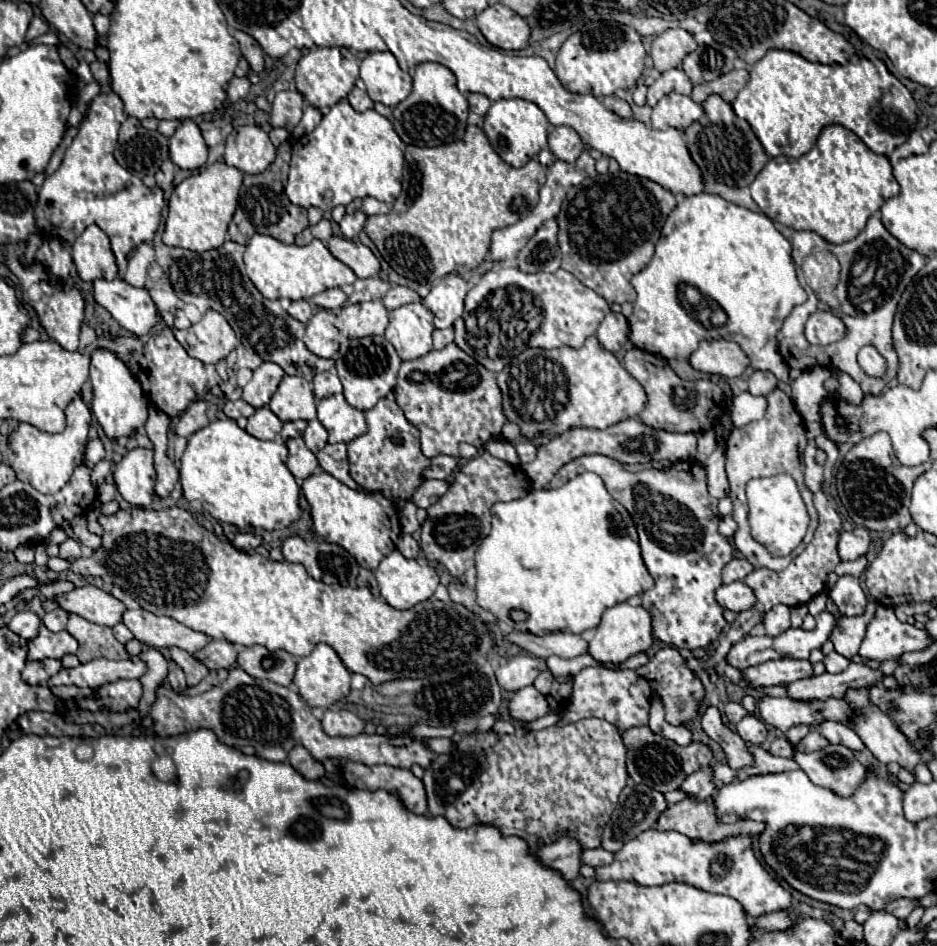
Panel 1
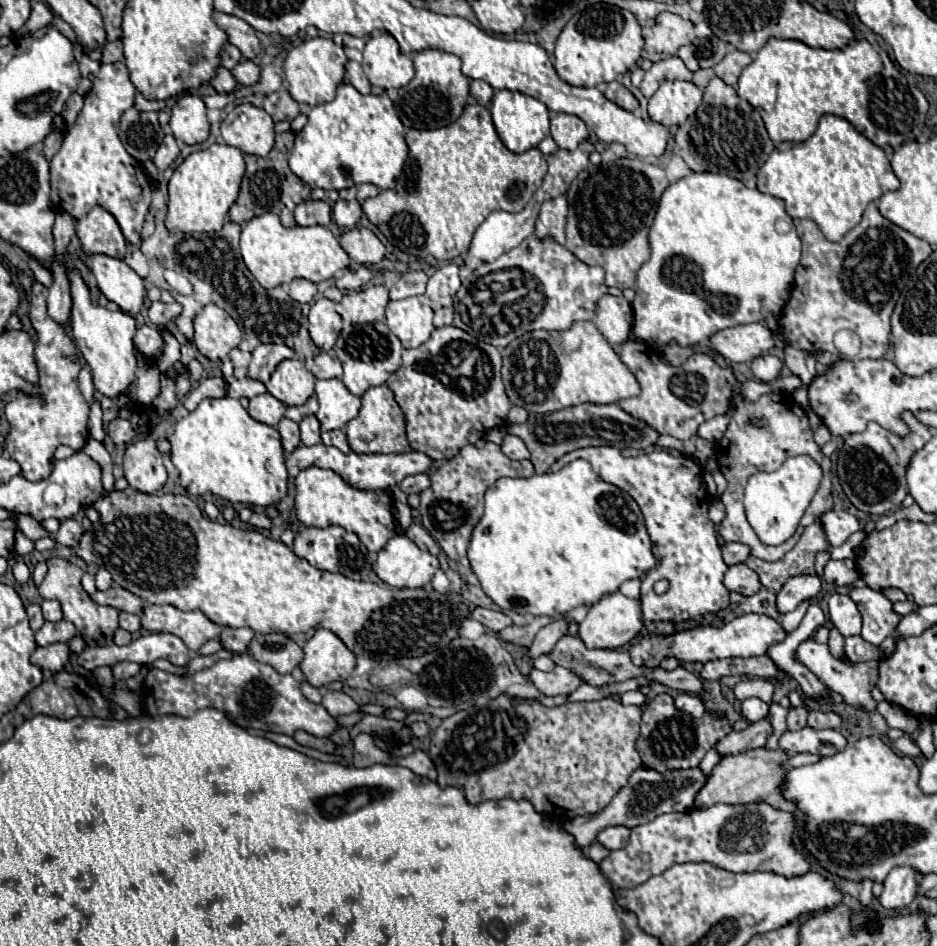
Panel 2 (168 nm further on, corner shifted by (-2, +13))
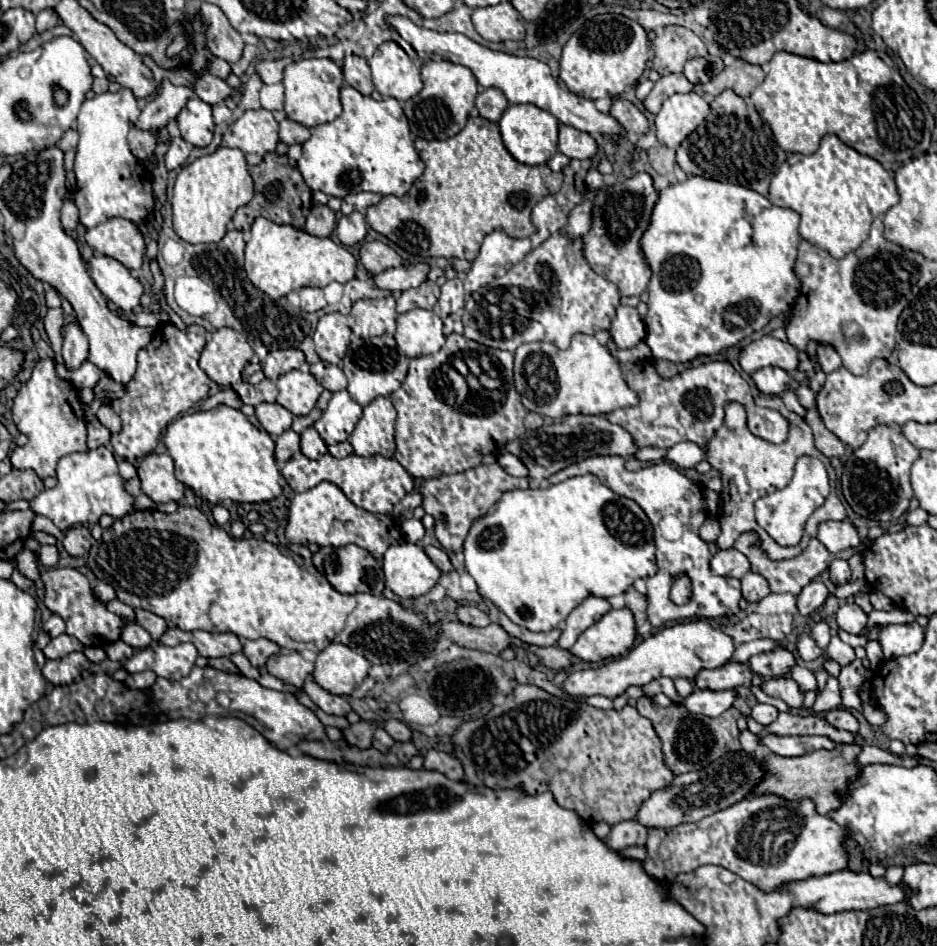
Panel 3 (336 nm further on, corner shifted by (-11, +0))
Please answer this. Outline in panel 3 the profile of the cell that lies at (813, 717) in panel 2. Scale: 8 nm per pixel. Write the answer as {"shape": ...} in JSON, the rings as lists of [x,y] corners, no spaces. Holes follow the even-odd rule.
{"shape":[[[834,708],[834,710],[826,712],[824,718],[826,718],[834,728],[858,732],[858,720],[856,720],[856,716],[854,716],[850,710],[846,710],[846,708]]]}

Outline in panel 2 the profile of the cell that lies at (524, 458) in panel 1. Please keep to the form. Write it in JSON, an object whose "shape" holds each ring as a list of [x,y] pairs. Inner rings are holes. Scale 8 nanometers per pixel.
{"shape":[[[505,435],[505,441],[503,441],[501,449],[503,449],[503,453],[505,453],[509,459],[521,461],[521,459],[529,459],[529,457],[531,457],[531,453],[527,453],[525,441],[523,441],[521,437],[515,437],[515,435]]]}

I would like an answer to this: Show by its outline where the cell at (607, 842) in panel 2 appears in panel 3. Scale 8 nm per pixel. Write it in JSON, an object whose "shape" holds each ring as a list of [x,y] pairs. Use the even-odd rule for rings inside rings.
{"shape":[[[624,820],[612,826],[610,834],[608,834],[608,842],[612,850],[624,850],[628,846],[640,846],[646,844],[646,836],[648,836],[648,828],[642,826],[636,820]]]}

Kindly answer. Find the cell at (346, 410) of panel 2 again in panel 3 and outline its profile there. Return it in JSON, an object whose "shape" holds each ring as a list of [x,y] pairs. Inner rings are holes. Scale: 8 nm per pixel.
{"shape":[[[340,390],[332,394],[328,408],[322,412],[320,420],[314,422],[314,428],[326,444],[346,442],[360,416],[362,406],[354,402],[346,390]]]}

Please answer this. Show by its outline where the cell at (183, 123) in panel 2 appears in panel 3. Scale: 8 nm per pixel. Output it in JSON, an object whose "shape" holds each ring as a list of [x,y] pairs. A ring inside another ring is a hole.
{"shape":[[[190,98],[186,106],[180,110],[178,118],[180,134],[186,142],[192,146],[208,146],[214,132],[214,120],[212,120],[212,108],[200,98]]]}

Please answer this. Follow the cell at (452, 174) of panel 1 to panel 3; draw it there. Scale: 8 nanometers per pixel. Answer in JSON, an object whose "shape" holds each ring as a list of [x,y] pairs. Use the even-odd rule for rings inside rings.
{"shape":[[[468,118],[466,126],[448,140],[416,140],[416,150],[424,160],[426,168],[422,178],[414,182],[410,192],[402,198],[398,196],[384,196],[376,206],[366,210],[366,222],[388,240],[398,244],[410,254],[422,258],[466,258],[474,260],[480,244],[486,234],[494,228],[512,228],[512,238],[526,238],[534,234],[536,228],[530,222],[530,212],[536,202],[540,202],[548,194],[556,194],[562,186],[562,172],[552,172],[546,164],[544,166],[524,166],[512,158],[512,154],[502,144],[502,136],[498,124],[486,118]]]}

